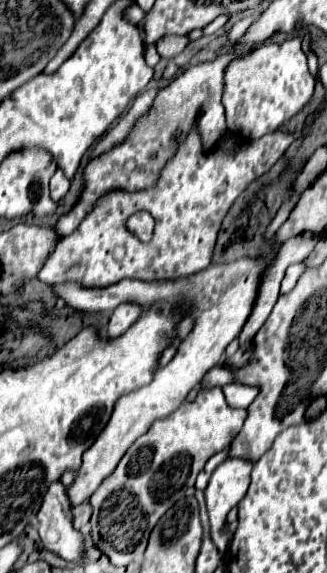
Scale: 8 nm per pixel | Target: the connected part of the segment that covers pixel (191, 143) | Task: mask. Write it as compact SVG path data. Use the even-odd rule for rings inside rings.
M195 131L189 133L181 141L175 157L161 171L155 187L135 193L113 191L97 201L85 221L69 237L57 241L53 255L37 275L39 281L51 287L79 283L87 289L101 289L125 277L169 281L203 271L211 263L217 231L235 199L283 157L295 137L275 131L257 141L245 139L235 155L225 155L217 147L203 153L201 137ZM137 209L149 211L155 219L155 233L149 243L137 241L137 235L125 225Z

